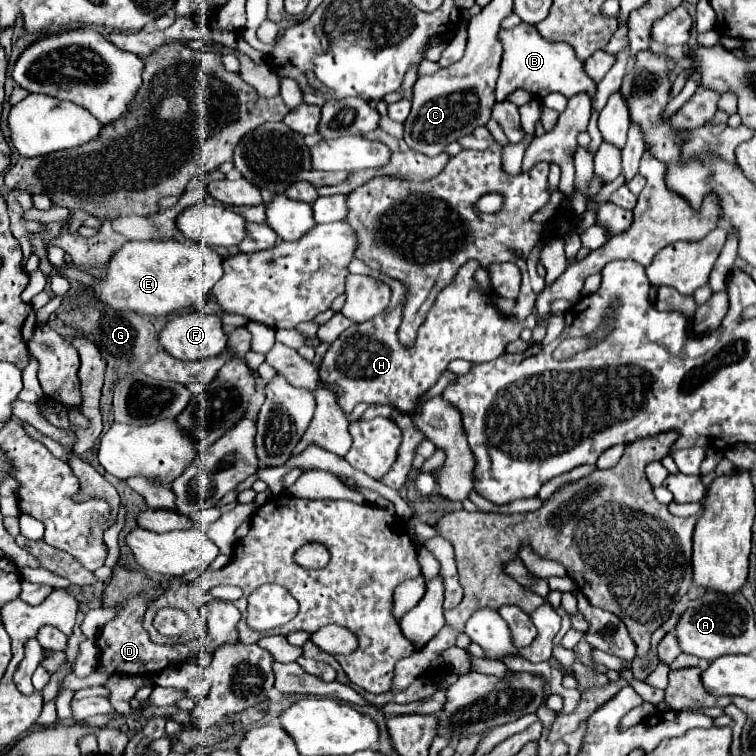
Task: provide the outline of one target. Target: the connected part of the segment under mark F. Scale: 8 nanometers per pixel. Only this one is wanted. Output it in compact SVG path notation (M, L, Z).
M188 310L183 314L170 317L167 325L159 333L161 347L175 355L177 359L209 359L223 353L227 345L227 335L223 333L221 319L217 315L206 315L198 310Z

